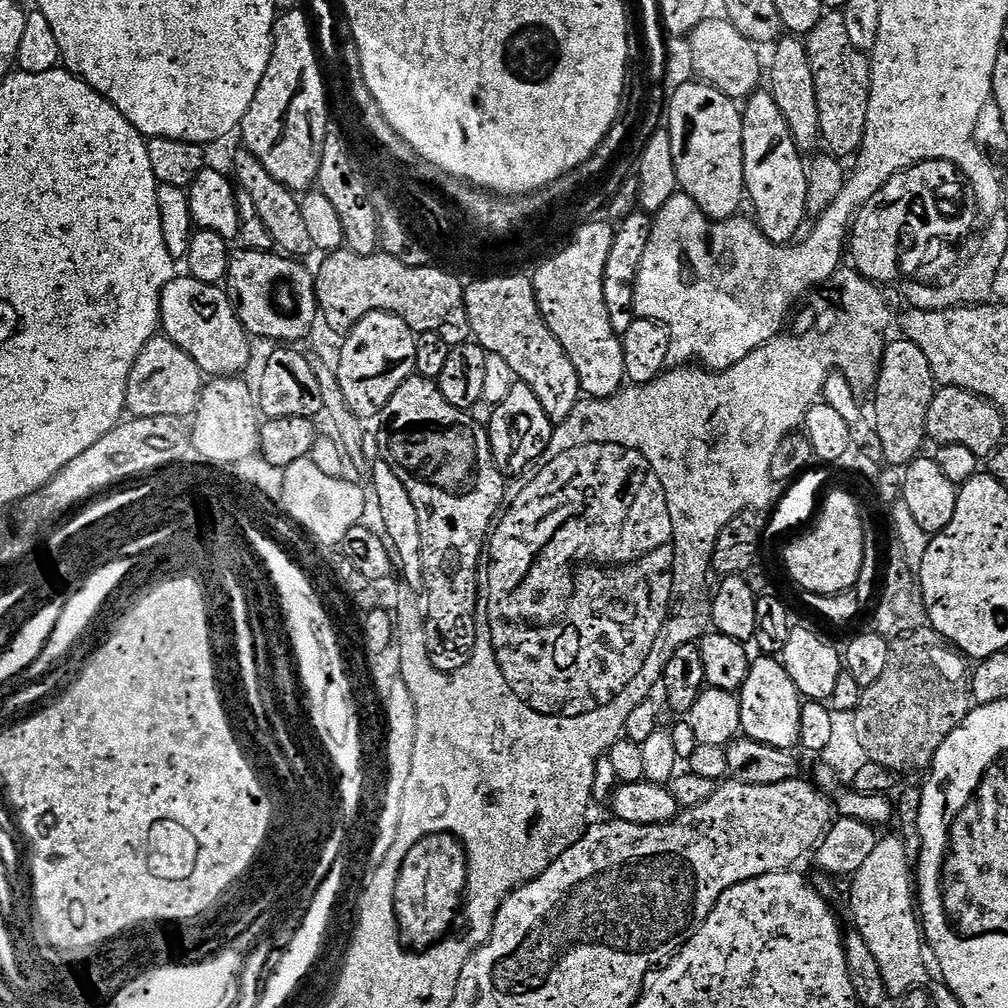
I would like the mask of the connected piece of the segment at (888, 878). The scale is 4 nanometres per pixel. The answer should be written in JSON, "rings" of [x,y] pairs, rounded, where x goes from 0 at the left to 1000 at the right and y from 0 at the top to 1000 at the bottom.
{"rings":[[[892,828],[881,829],[878,831],[870,832],[869,838],[867,839],[867,847],[863,847],[863,851],[859,851],[856,857],[853,858],[852,865],[848,866],[847,874],[848,884],[855,887],[855,900],[852,902],[853,909],[857,915],[857,926],[860,926],[860,933],[864,933],[865,941],[868,941],[868,946],[875,953],[876,961],[879,962],[880,972],[886,976],[887,979],[901,978],[904,975],[911,975],[916,977],[917,971],[917,944],[913,941],[913,925],[914,922],[911,920],[911,909],[907,904],[907,897],[905,901],[905,883],[907,884],[907,867],[903,862],[903,852],[900,847],[899,839],[897,838],[896,832]]]}

